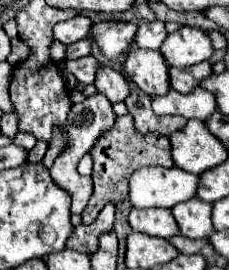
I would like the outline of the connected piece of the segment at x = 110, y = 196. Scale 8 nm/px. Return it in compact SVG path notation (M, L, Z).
M117 117L115 125L111 131L107 131L97 145L91 149L93 155L93 197L89 199L85 211L81 213L83 223L93 223L95 217L99 215L99 211L103 209L105 203L113 203L119 205L123 203L129 193L127 193L127 185L129 185L129 177L133 171L147 167L147 165L161 165L161 167L173 167L173 159L171 159L171 145L169 139L165 135L159 133L149 133L149 135L141 135L137 133L137 129L133 127L133 117Z

